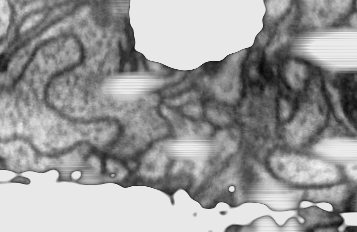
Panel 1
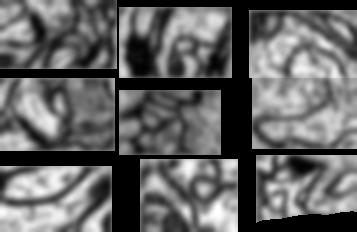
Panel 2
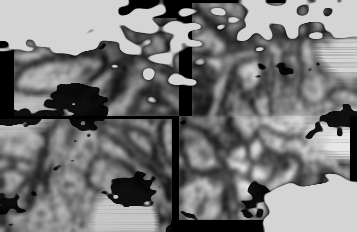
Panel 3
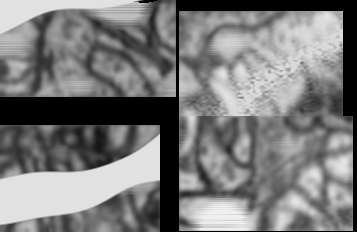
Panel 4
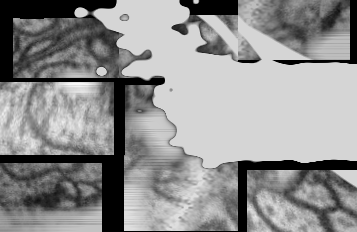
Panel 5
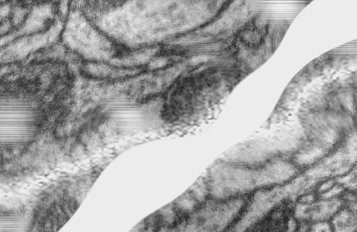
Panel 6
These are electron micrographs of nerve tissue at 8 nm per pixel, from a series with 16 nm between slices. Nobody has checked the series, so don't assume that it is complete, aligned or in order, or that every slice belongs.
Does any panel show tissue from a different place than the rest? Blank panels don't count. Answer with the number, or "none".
6

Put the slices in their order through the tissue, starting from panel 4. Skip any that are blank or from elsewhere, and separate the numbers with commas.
4, 3, 1, 2, 5

